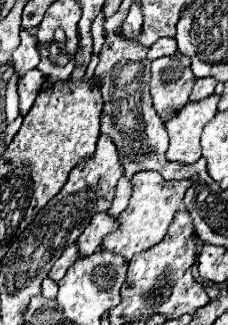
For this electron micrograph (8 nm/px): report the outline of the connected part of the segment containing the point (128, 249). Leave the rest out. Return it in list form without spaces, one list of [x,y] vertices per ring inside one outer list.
[[[151,170],[137,172],[131,178],[131,184],[133,184],[133,196],[129,200],[127,210],[121,212],[119,216],[119,228],[117,232],[111,232],[103,240],[103,248],[113,250],[115,254],[121,254],[125,260],[131,260],[139,252],[145,252],[147,248],[151,248],[165,236],[175,212],[185,210],[183,198],[185,198],[187,188],[191,186],[189,180],[165,182],[161,180],[159,172],[151,172]]]

